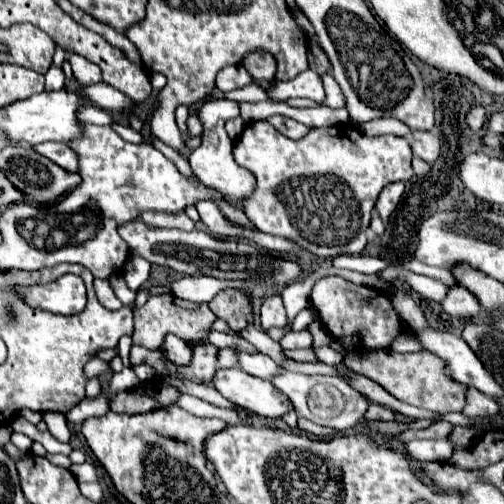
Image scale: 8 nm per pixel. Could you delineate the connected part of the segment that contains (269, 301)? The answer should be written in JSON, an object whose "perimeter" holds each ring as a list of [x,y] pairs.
{"perimeter":[[[278,294],[264,300],[262,310],[260,310],[260,322],[262,322],[262,330],[284,328],[288,324],[288,316],[286,316],[282,298]]]}

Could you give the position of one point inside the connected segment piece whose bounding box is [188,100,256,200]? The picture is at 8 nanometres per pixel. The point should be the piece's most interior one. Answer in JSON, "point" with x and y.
{"point":[212,162]}

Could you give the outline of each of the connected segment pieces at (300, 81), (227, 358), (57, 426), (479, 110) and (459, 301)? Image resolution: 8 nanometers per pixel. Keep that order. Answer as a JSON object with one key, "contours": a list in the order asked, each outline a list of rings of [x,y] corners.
{"contours":[[[[306,70],[302,74],[298,74],[294,80],[288,82],[278,82],[272,90],[266,92],[270,102],[282,102],[288,98],[310,98],[314,102],[322,102],[324,100],[324,86],[320,74],[316,74],[314,70]]],[[[220,348],[218,350],[218,366],[220,368],[236,366],[236,354],[232,354],[232,350],[228,350],[228,348]]],[[[44,414],[44,422],[48,424],[48,430],[56,440],[60,440],[60,442],[70,440],[70,430],[68,430],[66,418],[62,414]]],[[[474,106],[470,112],[468,112],[468,118],[466,118],[468,126],[472,132],[478,132],[484,124],[486,124],[486,112],[482,106]]],[[[452,284],[442,300],[442,308],[454,318],[474,318],[480,312],[480,302],[470,290],[464,290],[460,284]]]]}

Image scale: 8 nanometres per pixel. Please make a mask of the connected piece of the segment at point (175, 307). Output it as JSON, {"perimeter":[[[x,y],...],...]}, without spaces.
{"perimeter":[[[164,294],[164,296],[152,296],[142,308],[134,310],[134,334],[132,334],[132,342],[150,350],[158,350],[164,342],[166,334],[176,334],[178,338],[192,342],[198,338],[208,336],[208,328],[210,324],[216,320],[216,316],[209,309],[207,303],[188,303],[188,306],[182,304],[186,300],[174,298],[172,294]]]}

